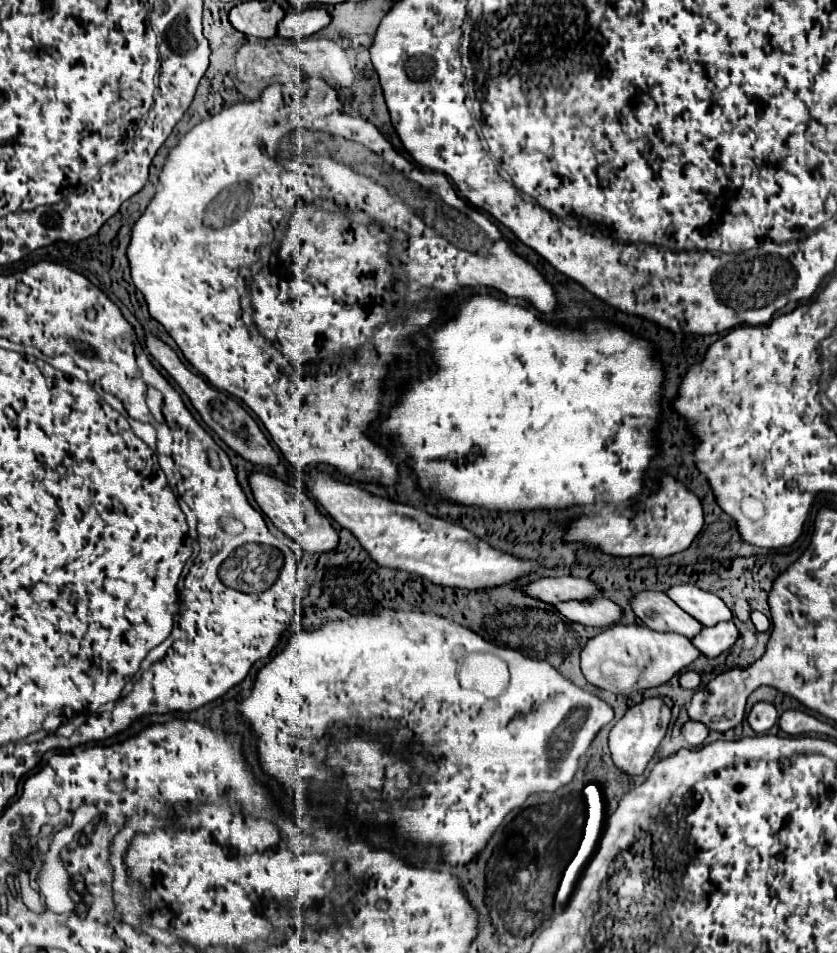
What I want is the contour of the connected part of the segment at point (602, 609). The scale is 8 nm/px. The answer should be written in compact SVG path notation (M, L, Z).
M587 598L581 602L569 600L555 604L555 608L559 608L559 612L571 622L583 626L595 626L595 628L611 626L621 618L621 608L609 598Z

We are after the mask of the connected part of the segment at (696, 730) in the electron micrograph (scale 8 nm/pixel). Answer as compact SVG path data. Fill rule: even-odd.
M689 720L689 722L685 722L685 724L683 724L681 734L685 736L685 740L687 740L687 744L689 744L691 748L699 748L699 746L705 742L705 738L707 738L709 730L707 730L707 728L703 728L703 724Z

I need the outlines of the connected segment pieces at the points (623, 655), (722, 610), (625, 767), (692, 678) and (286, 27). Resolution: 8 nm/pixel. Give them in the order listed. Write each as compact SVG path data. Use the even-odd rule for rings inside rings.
M613 624L611 628L593 636L583 646L581 670L587 682L591 682L593 686L603 688L603 690L613 690L613 684L601 674L601 664L611 660L615 664L635 668L637 670L635 684L623 690L623 694L631 694L631 692L641 692L641 690L655 688L669 682L677 672L685 670L697 656L699 656L699 650L691 644L691 640L677 632L655 632L647 628L645 624ZM657 642L663 642L663 650L659 650Z
M681 584L673 586L665 592L681 610L685 610L689 616L693 616L703 626L715 626L717 622L731 620L731 610L725 606L721 598L717 598L711 592L705 592L697 586Z
M645 698L643 702L631 706L609 734L609 748L615 766L627 776L643 774L649 760L655 756L661 740L667 734L669 720L671 720L671 710L661 698Z
M685 670L685 672L679 676L679 684L681 684L683 688L695 690L695 688L699 686L699 682L701 682L699 674L697 674L697 672L691 672L691 670Z
M307 8L299 12L289 12L285 18L279 22L277 34L283 38L293 38L293 40L303 40L309 38L311 34L319 32L331 22L331 16L327 14L325 8Z

